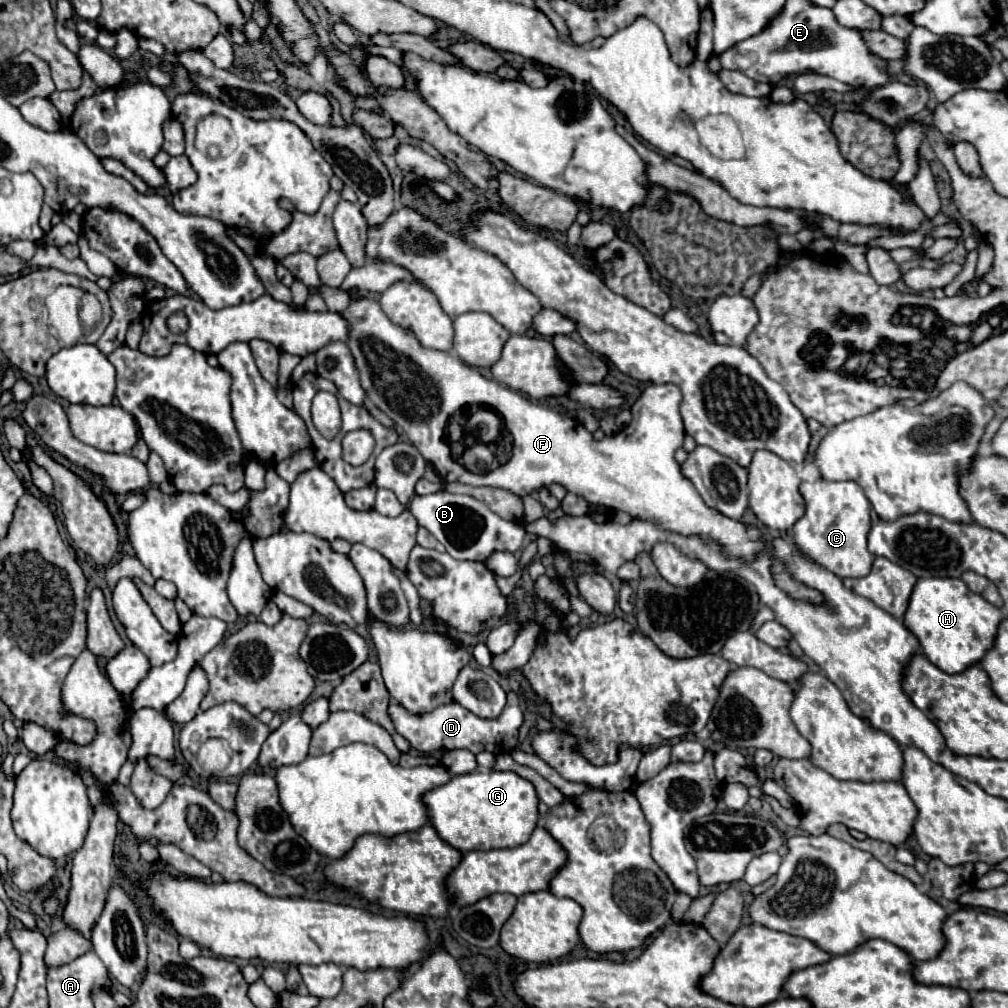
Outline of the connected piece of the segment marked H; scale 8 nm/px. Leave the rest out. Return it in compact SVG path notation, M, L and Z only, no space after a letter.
M921 578L913 588L905 612L905 626L919 638L923 654L937 668L947 674L959 674L979 664L985 652L993 648L1003 618L1003 610L989 604L983 596L973 594L961 578Z

